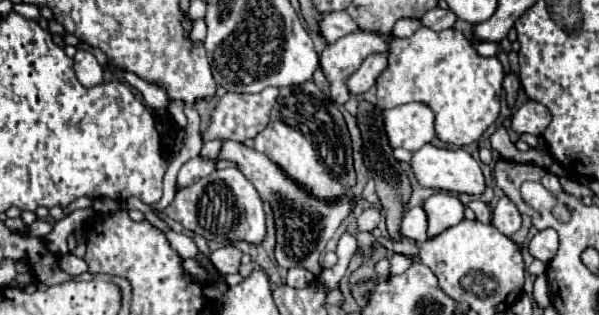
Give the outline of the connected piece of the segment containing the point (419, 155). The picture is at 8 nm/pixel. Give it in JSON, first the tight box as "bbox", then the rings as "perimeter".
{"bbox":[410,144,486,194],"perimeter":[[[424,144],[420,150],[416,150],[412,154],[410,166],[412,166],[412,172],[418,180],[418,184],[424,186],[424,188],[440,188],[440,190],[458,192],[458,194],[460,192],[464,192],[464,194],[482,194],[484,188],[486,188],[480,164],[462,148],[448,150],[448,148],[436,148],[432,144]]]}

